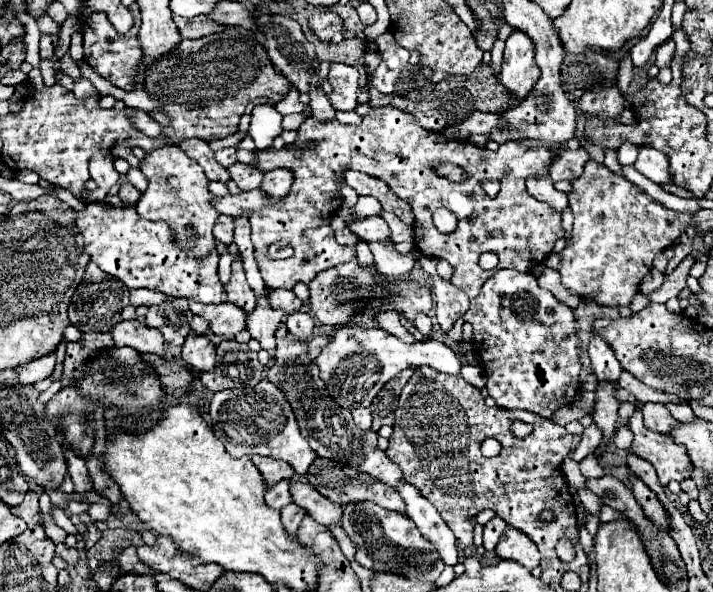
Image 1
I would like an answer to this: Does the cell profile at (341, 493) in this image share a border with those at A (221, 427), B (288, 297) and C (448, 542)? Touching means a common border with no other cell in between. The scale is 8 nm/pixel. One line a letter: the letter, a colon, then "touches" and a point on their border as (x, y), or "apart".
A: touches (310, 465)
B: apart
C: touches (402, 500)

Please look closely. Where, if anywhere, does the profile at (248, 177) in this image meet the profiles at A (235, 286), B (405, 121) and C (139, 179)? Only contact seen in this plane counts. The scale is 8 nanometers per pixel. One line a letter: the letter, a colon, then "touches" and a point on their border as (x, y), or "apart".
A: apart
B: touches (257, 168)
C: apart

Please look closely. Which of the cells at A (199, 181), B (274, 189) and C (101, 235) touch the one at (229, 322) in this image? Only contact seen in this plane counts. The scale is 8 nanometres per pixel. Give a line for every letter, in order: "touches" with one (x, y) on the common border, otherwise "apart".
A: apart
B: apart
C: touches (204, 303)

